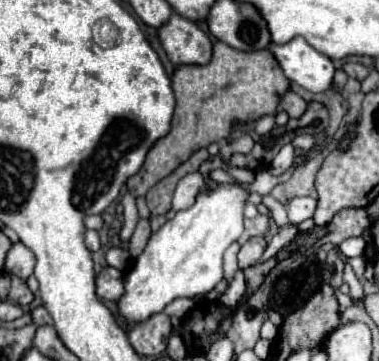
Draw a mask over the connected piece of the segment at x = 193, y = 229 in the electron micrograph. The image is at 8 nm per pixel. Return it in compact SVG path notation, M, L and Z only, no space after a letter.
M219 185L211 195L199 193L195 205L167 221L151 235L143 253L125 273L125 293L117 299L119 315L137 325L161 313L177 297L199 297L215 289L223 279L223 253L243 233L243 205L247 191L237 185Z

